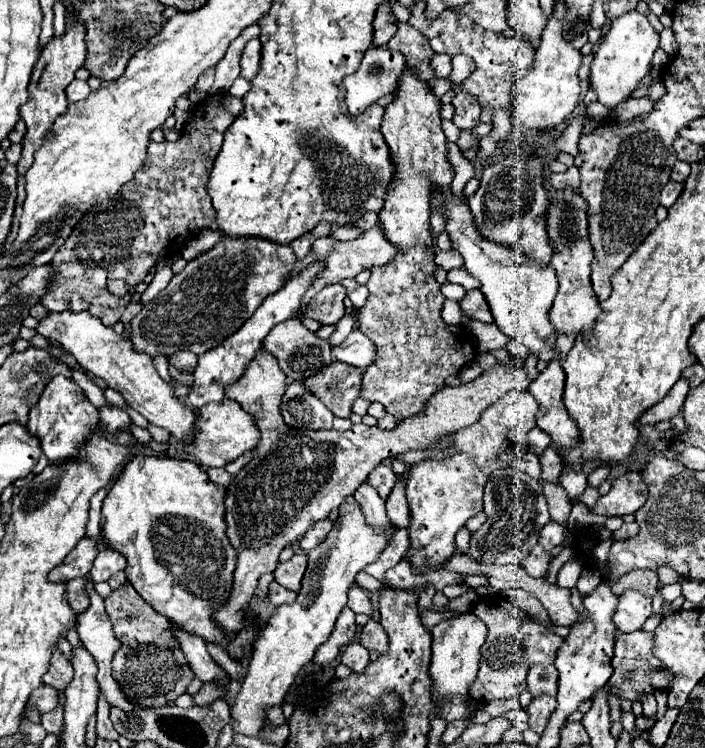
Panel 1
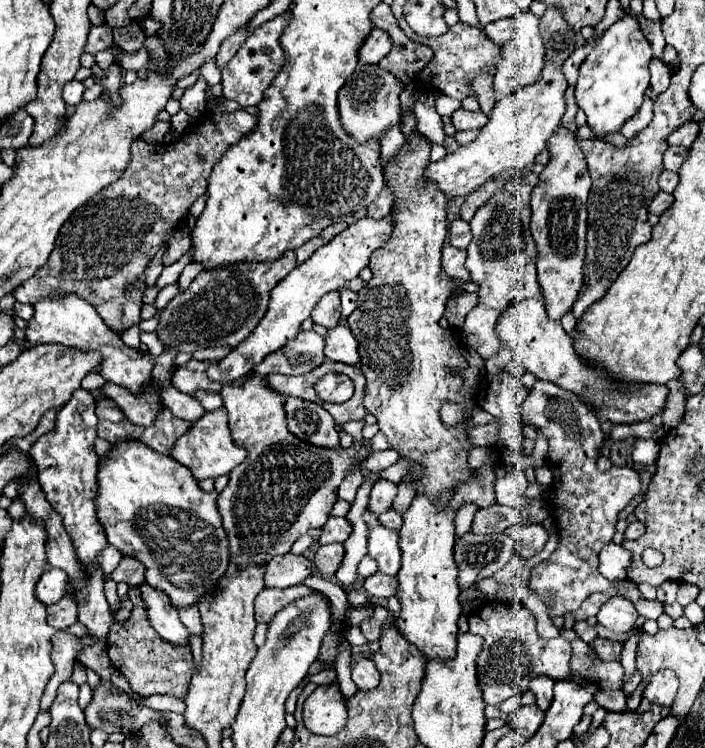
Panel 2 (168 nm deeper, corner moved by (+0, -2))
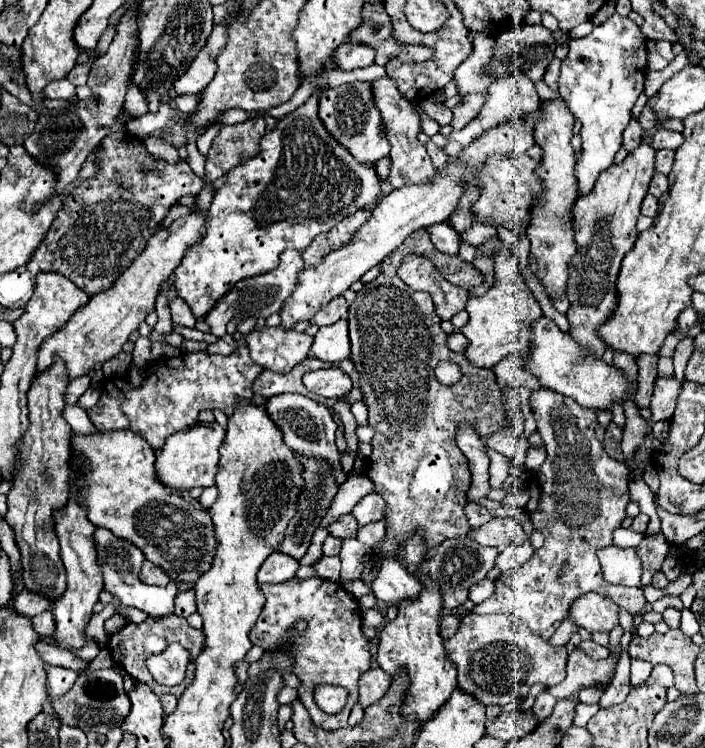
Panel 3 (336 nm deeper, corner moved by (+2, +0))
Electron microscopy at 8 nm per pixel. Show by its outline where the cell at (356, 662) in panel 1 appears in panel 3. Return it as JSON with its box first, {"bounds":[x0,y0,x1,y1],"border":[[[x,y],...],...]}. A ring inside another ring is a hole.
{"bounds":[358,666,390,708],"border":[[[380,666],[366,670],[358,680],[358,692],[360,692],[358,702],[364,708],[374,704],[376,700],[380,700],[384,696],[388,686],[390,686],[390,676],[386,676],[386,672]]]}

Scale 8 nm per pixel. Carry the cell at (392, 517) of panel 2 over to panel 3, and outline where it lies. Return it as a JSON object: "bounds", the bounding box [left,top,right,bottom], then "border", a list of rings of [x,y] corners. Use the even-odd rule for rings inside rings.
{"bounds":[356,520,386,546],"border":[[[378,520],[378,522],[372,522],[372,524],[368,524],[368,526],[360,526],[356,538],[358,538],[362,544],[374,546],[374,544],[380,542],[384,536],[386,536],[386,520]]]}

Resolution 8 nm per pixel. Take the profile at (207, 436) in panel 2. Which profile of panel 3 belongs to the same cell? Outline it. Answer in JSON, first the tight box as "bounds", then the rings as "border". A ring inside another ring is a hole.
{"bounds":[156,424,226,488],"border":[[[196,424],[194,428],[170,434],[166,438],[164,448],[158,452],[156,458],[156,470],[158,470],[158,478],[168,484],[168,486],[176,486],[176,488],[194,488],[194,486],[212,486],[214,484],[214,476],[218,472],[220,466],[220,454],[218,448],[224,440],[226,430],[218,424]]]}

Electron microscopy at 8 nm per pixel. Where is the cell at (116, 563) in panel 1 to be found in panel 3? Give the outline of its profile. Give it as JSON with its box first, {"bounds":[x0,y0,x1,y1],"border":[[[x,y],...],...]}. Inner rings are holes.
{"bounds":[140,560,170,586],"border":[[[144,560],[144,564],[142,564],[140,580],[146,582],[146,584],[156,584],[156,586],[166,586],[166,584],[170,582],[170,578],[168,578],[158,566],[154,566],[154,564],[148,562],[148,560]]]}

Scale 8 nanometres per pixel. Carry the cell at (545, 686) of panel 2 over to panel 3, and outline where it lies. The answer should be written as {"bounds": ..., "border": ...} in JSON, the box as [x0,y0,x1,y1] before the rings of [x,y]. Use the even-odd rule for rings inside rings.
{"bounds":[532,690,556,720],"border":[[[542,690],[534,702],[532,712],[534,712],[534,716],[538,716],[538,720],[544,720],[546,716],[550,716],[554,704],[556,704],[556,698],[552,694],[548,694],[548,690]]]}

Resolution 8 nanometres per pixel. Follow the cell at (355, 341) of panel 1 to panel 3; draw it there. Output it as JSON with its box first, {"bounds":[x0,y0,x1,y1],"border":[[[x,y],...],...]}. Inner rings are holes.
{"bounds":[310,320,350,362],"border":[[[338,320],[332,326],[322,326],[314,336],[314,344],[310,354],[324,360],[324,362],[342,362],[350,358],[350,336],[346,320]]]}

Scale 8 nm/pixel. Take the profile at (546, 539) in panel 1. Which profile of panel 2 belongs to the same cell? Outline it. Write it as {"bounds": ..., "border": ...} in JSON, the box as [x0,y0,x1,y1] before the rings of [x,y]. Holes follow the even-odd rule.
{"bounds":[504,524,548,558],"border":[[[542,524],[510,526],[504,532],[520,542],[518,556],[522,556],[522,558],[530,558],[530,556],[542,552],[542,548],[544,548],[544,544],[548,540],[548,532],[546,532],[546,528]]]}

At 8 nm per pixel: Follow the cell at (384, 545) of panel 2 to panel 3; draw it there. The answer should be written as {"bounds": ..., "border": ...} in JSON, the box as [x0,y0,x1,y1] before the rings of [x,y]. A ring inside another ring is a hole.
{"bounds":[372,554,420,606],"border":[[[392,554],[384,556],[382,568],[376,580],[372,582],[372,590],[376,598],[396,606],[400,600],[414,598],[418,594],[418,588],[420,584],[412,576],[408,576],[406,566],[398,558],[394,558]]]}

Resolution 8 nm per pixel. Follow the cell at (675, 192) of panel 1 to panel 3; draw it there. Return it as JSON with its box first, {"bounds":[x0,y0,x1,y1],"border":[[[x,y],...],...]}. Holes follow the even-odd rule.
{"bounds":[642,194,658,218],"border":[[[648,194],[644,198],[644,202],[642,202],[642,214],[644,216],[650,216],[650,218],[654,218],[658,214],[658,198],[656,196]]]}

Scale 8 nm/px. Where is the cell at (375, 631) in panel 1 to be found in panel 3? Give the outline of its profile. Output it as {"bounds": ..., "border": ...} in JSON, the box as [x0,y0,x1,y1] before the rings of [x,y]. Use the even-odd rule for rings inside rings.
{"bounds":[362,608,384,628],"border":[[[376,608],[362,610],[362,624],[364,626],[370,626],[370,628],[380,628],[384,624],[384,616]]]}

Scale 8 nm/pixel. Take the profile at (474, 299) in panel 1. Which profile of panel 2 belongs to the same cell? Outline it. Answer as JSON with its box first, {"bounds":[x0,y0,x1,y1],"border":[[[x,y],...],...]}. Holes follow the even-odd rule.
{"bounds":[446,292,478,328],"border":[[[464,292],[462,296],[454,296],[454,298],[448,298],[446,302],[446,320],[450,326],[456,326],[460,328],[464,324],[464,318],[466,314],[478,304],[478,294],[476,292]]]}

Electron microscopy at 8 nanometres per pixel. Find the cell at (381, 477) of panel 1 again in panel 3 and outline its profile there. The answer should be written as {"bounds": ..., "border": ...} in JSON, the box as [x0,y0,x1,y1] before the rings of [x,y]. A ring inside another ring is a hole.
{"bounds":[352,492,386,526],"border":[[[370,492],[366,494],[352,510],[354,518],[358,520],[360,526],[364,524],[370,524],[370,522],[376,522],[376,520],[382,520],[384,518],[384,510],[386,510],[386,500],[376,494],[376,492]]]}

